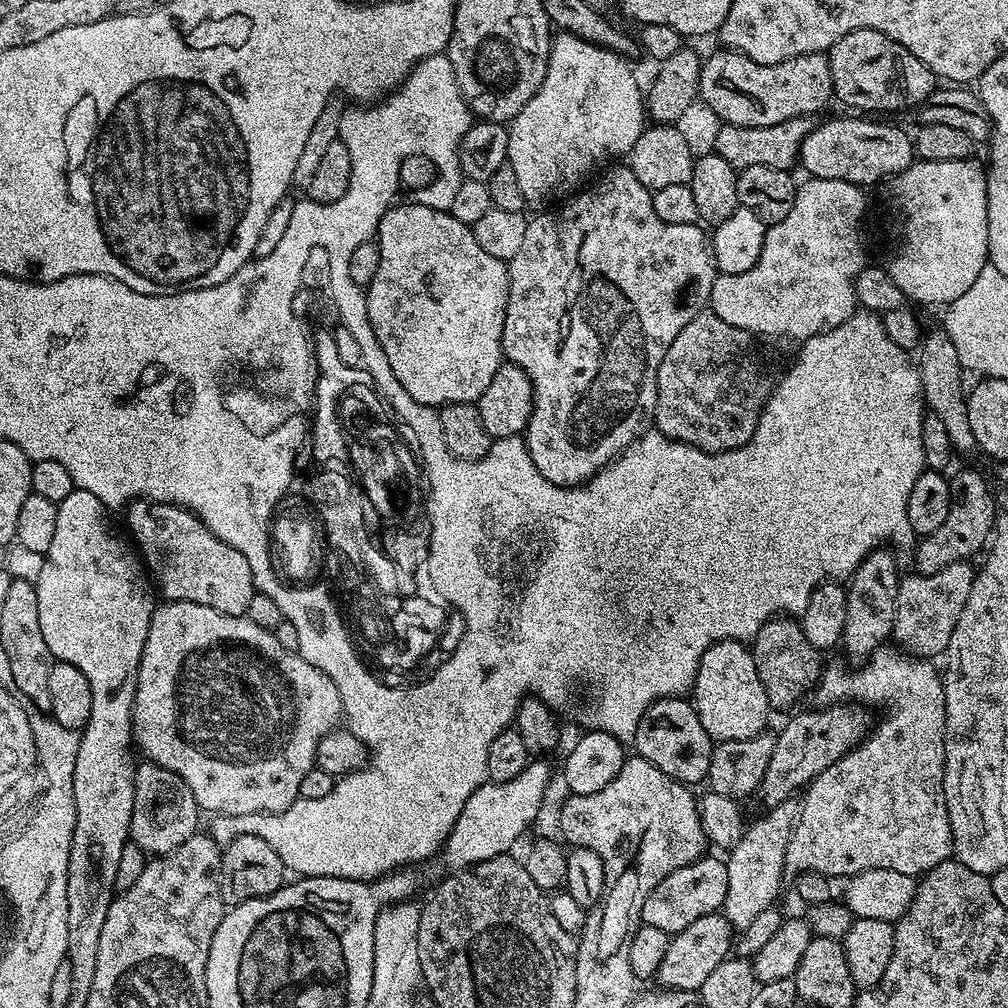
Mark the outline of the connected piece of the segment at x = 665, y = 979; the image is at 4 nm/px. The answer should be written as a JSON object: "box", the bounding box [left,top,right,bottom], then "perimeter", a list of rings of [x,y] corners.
{"box":[655,912,734,992],"perimeter":[[[711,912],[690,922],[686,930],[675,933],[669,939],[666,958],[662,958],[662,966],[658,966],[655,975],[655,979],[660,980],[659,987],[674,992],[696,992],[702,982],[706,982],[706,974],[710,974],[710,970],[714,970],[714,966],[723,960],[729,959],[733,940],[734,929],[720,912]]]}

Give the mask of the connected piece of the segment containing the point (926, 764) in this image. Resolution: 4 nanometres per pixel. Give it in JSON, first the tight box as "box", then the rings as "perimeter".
{"box":[785,646,953,878],"perimeter":[[[896,646],[888,647],[877,648],[876,652],[869,656],[863,664],[853,667],[851,669],[853,672],[847,672],[844,668],[825,667],[818,683],[815,685],[814,697],[816,696],[815,703],[817,705],[827,706],[837,702],[855,702],[865,706],[881,704],[888,711],[888,717],[881,724],[879,721],[851,752],[846,753],[838,762],[834,762],[834,766],[822,770],[822,774],[818,774],[812,779],[811,784],[807,785],[806,791],[803,793],[803,795],[805,794],[804,801],[801,799],[798,804],[796,826],[793,828],[792,837],[786,846],[785,873],[799,874],[809,871],[817,872],[829,878],[837,878],[836,876],[851,878],[859,872],[871,868],[881,868],[882,870],[896,870],[901,874],[919,878],[953,855],[952,831],[950,830],[950,818],[946,810],[946,794],[944,793],[944,727],[946,726],[944,682],[938,668],[936,672],[935,666],[932,665],[935,663],[931,659],[909,656],[907,652]]]}

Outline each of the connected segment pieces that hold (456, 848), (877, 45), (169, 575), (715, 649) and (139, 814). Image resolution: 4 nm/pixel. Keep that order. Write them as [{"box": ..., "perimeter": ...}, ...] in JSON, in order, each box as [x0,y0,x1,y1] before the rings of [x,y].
[{"box":[442,758,548,870],"perimeter":[[[544,758],[533,759],[518,778],[510,778],[510,782],[501,784],[485,782],[466,798],[466,806],[462,806],[462,814],[458,814],[458,822],[454,822],[452,833],[442,849],[448,870],[467,870],[478,862],[513,851],[516,839],[535,822],[540,812],[540,803],[548,788],[548,762]]]},{"box":[828,30,938,114],"perimeter":[[[850,30],[828,49],[832,95],[845,104],[845,109],[860,114],[900,112],[903,108],[915,109],[924,103],[938,87],[938,77],[925,66],[906,46],[894,42],[878,30]]]},{"box":[127,500,254,616],"perimeter":[[[134,500],[127,512],[131,539],[165,601],[198,602],[227,616],[247,613],[254,591],[250,562],[234,546],[226,546],[195,512],[153,500]]]},{"box":[694,640,770,742],"perimeter":[[[719,640],[704,651],[696,671],[694,703],[706,734],[714,742],[754,738],[769,727],[770,709],[766,698],[766,688],[762,686],[762,678],[758,678],[758,666],[754,666],[752,649],[747,643],[739,640]]]},{"box":[128,762,202,857],"perimeter":[[[140,762],[134,774],[134,810],[128,831],[131,843],[136,844],[149,857],[167,856],[176,852],[191,836],[197,835],[196,823],[202,809],[194,798],[194,790],[170,770],[151,762]]]}]

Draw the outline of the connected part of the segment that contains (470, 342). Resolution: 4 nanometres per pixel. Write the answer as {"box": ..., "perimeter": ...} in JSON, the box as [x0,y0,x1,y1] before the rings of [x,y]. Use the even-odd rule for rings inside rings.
{"box":[366,204,509,406],"perimeter":[[[400,204],[397,208],[396,205],[389,207],[387,214],[380,219],[380,224],[376,227],[375,239],[380,245],[380,261],[378,262],[378,274],[374,274],[374,282],[370,282],[366,289],[368,317],[380,349],[386,354],[388,368],[394,370],[394,378],[404,388],[404,392],[410,394],[410,398],[419,402],[420,405],[443,406],[471,404],[479,401],[486,386],[490,386],[490,378],[494,378],[494,374],[500,369],[504,360],[501,334],[505,324],[509,292],[507,263],[494,255],[487,254],[486,250],[479,245],[471,225],[459,222],[458,218],[452,216],[451,211],[439,212],[438,209],[431,208],[428,204]]]}

